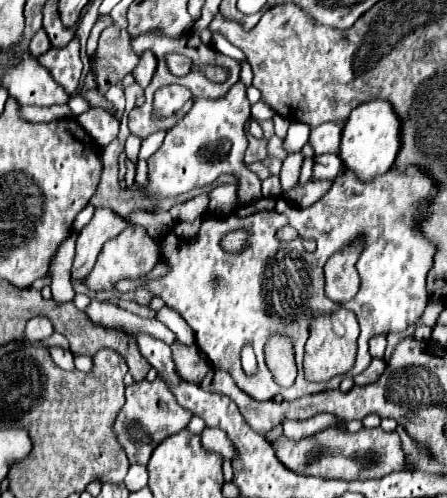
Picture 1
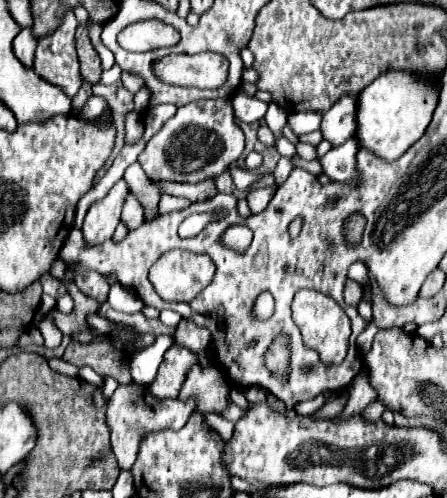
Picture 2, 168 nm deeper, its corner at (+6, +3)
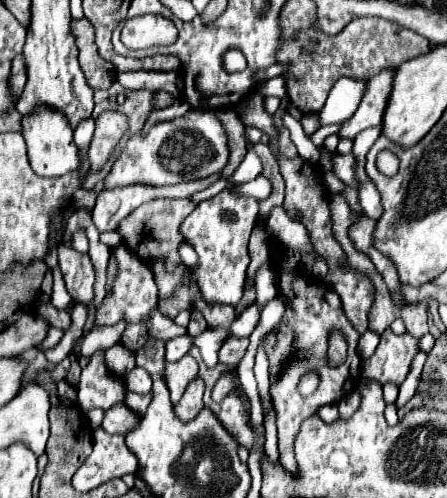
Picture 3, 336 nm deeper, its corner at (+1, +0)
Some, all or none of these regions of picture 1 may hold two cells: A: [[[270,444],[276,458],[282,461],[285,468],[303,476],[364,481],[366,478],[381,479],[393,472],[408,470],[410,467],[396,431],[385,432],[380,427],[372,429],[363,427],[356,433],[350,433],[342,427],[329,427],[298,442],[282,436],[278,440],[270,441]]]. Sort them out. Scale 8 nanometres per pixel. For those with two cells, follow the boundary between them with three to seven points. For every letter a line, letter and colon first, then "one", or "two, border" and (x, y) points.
A: one

